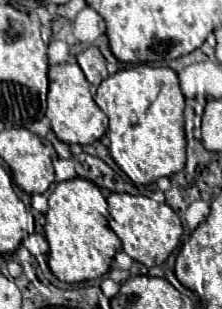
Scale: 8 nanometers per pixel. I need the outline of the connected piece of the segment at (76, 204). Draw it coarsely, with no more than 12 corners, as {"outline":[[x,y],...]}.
{"outline":[[89,179],[57,183],[45,213],[59,281],[105,275],[119,237]]}

